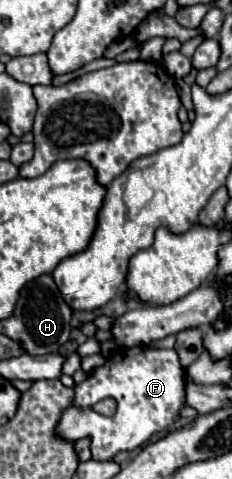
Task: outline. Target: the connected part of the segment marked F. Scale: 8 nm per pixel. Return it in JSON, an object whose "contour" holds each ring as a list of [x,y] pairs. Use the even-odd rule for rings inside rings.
{"contour":[[[148,346],[118,348],[106,358],[104,366],[92,370],[84,382],[74,384],[72,404],[62,412],[56,424],[56,436],[68,442],[90,438],[92,460],[112,460],[118,452],[140,448],[152,434],[166,430],[180,418],[184,406],[184,368],[174,350]],[[102,398],[114,398],[118,402],[114,416],[94,412],[94,404]]]}

